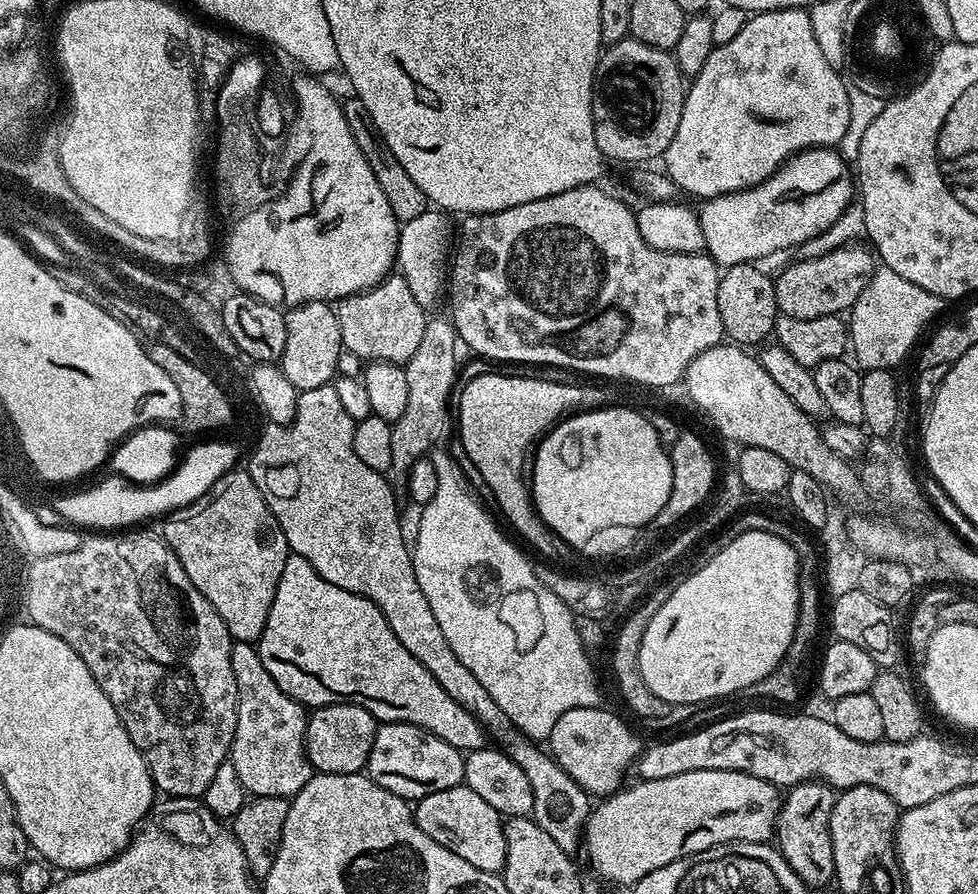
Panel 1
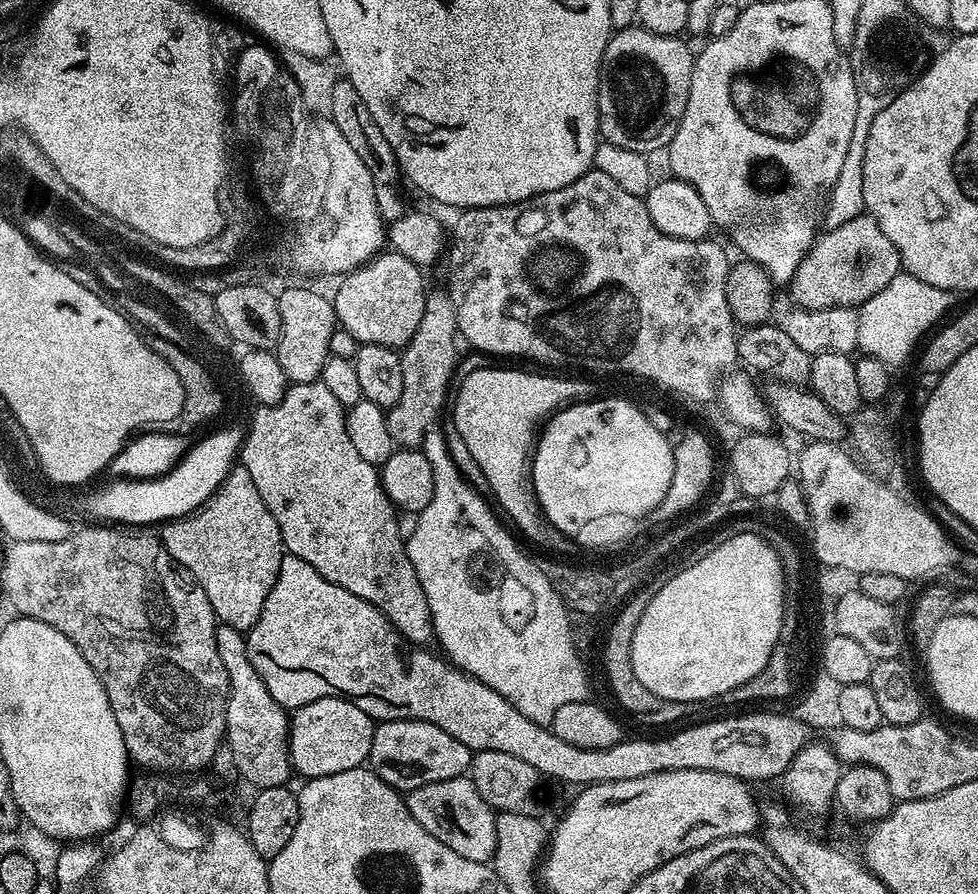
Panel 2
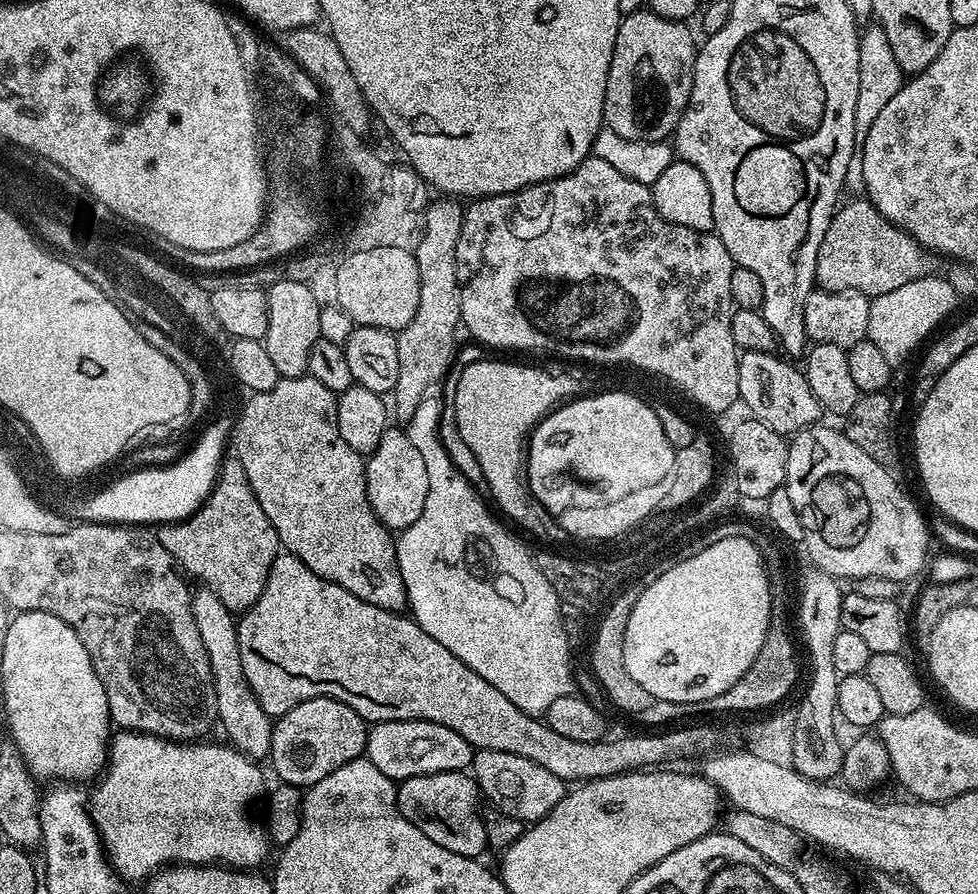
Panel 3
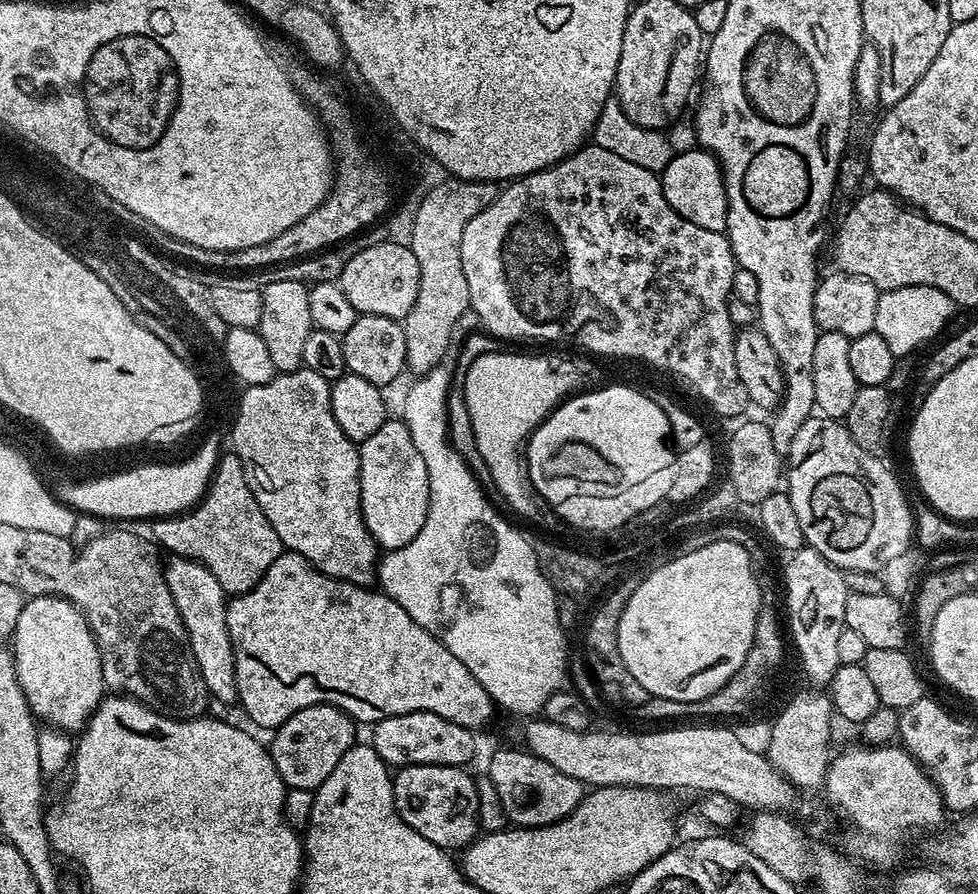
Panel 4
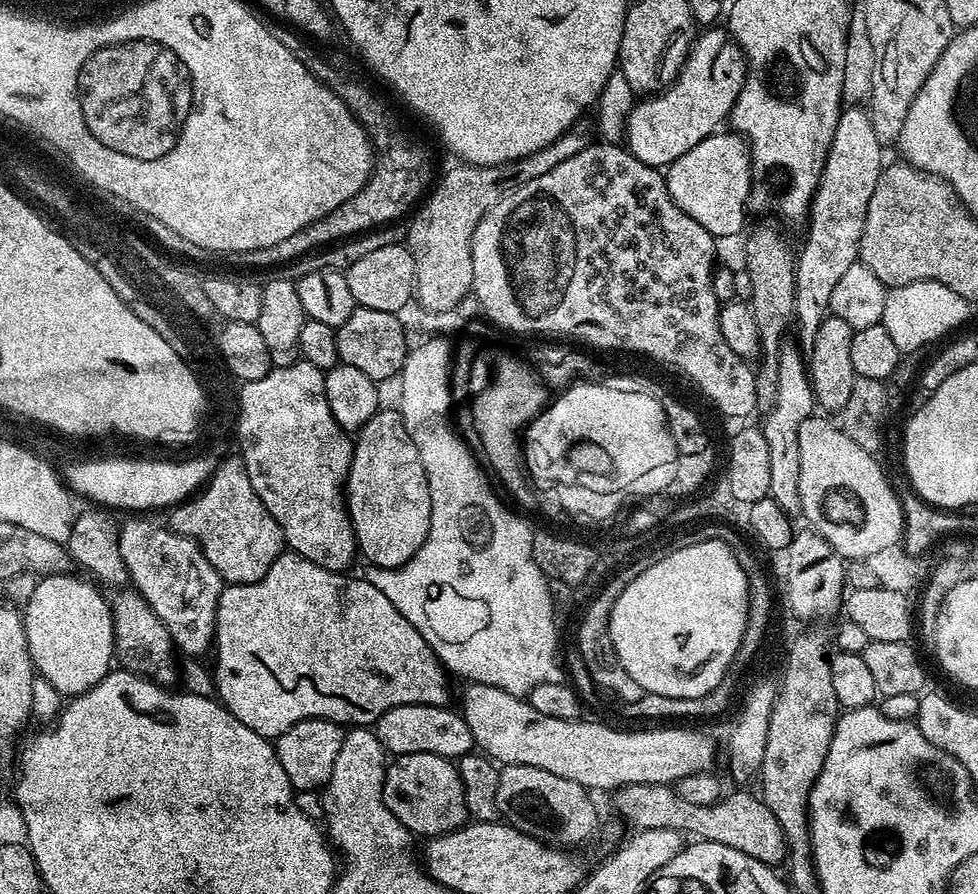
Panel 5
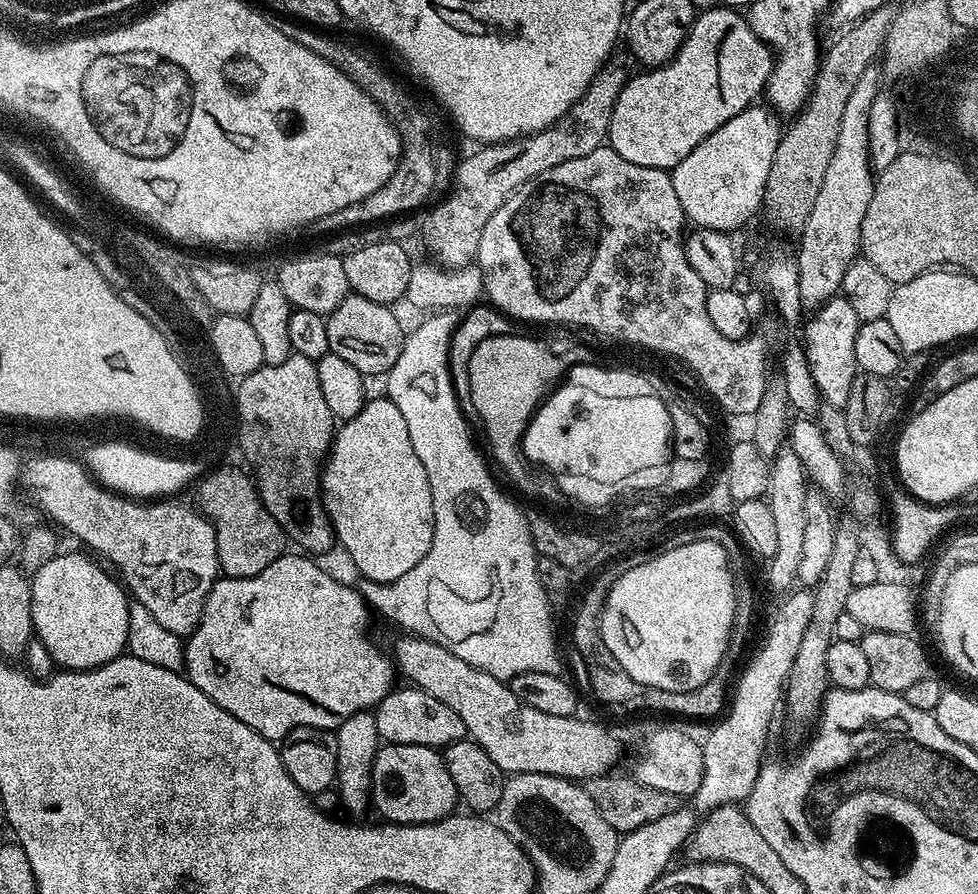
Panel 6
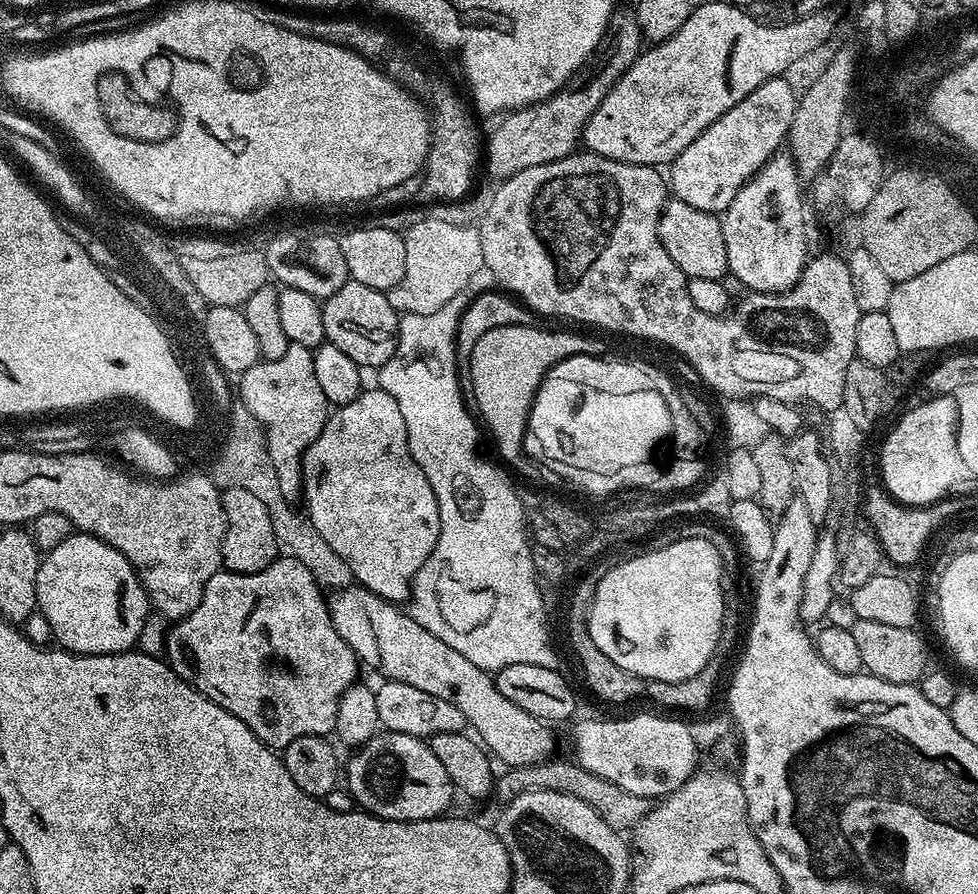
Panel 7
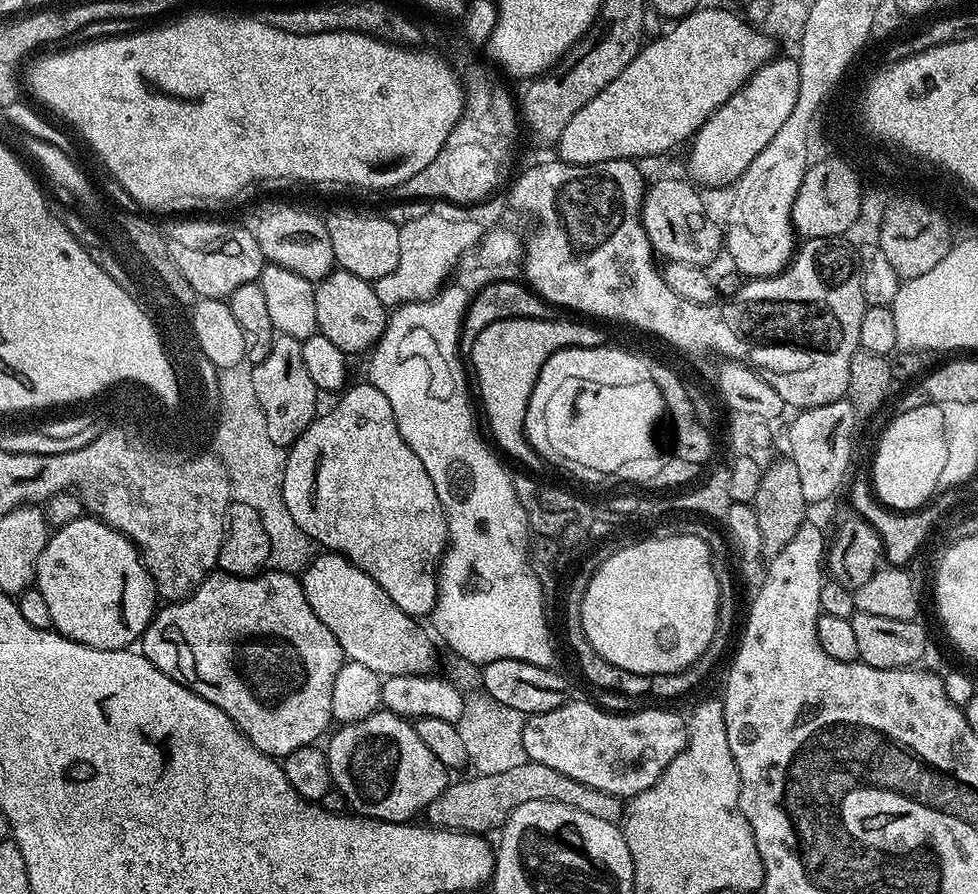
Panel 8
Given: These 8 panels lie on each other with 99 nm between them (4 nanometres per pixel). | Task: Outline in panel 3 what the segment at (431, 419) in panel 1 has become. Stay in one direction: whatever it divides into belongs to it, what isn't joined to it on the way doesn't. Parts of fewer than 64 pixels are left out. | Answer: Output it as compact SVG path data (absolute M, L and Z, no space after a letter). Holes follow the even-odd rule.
M436 198L429 203L423 213L424 229L420 241L414 244L420 289L418 290L418 310L404 329L396 333L398 342L398 386L394 393L394 416L400 422L407 422L418 410L418 406L448 375L448 367L456 358L456 327L461 327L460 290L462 276L458 271L456 247L464 221L465 205L456 198Z

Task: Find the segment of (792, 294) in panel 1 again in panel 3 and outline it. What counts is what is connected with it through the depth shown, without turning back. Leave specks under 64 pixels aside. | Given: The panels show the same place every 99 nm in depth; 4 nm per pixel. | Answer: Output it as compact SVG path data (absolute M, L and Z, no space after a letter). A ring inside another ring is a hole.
M852 198L849 204L841 203L832 214L826 238L822 238L822 246L818 250L816 284L828 292L861 292L869 298L875 298L890 294L890 290L898 290L898 286L906 286L906 282L933 275L937 271L935 262L933 253L923 248L910 233L903 232L897 224L887 220L869 200Z

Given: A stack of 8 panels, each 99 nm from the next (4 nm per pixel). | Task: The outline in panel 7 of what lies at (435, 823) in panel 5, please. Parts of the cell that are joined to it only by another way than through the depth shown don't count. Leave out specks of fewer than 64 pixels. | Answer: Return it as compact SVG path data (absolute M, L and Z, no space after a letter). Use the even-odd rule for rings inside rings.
M381 730L373 740L367 740L349 756L352 757L349 758L348 764L346 760L346 788L363 811L371 812L384 820L435 820L451 809L448 807L452 804L454 789L450 782L450 774L446 774L442 762L438 762L427 739Z

